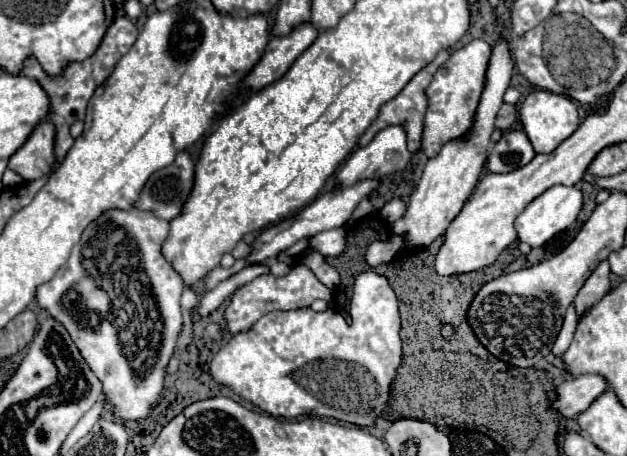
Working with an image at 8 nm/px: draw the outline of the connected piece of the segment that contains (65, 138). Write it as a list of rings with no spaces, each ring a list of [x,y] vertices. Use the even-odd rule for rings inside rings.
[[[116,18],[114,24],[108,28],[100,48],[90,56],[86,58],[84,62],[74,62],[74,64],[68,64],[66,70],[62,72],[62,76],[58,78],[50,78],[44,74],[42,66],[38,64],[38,60],[34,56],[28,56],[24,60],[24,66],[22,70],[18,72],[20,76],[28,76],[32,80],[36,80],[44,92],[48,94],[48,100],[50,100],[50,122],[54,124],[56,128],[56,140],[54,140],[54,156],[56,156],[56,166],[62,162],[62,158],[66,156],[66,152],[72,148],[72,142],[74,138],[70,136],[70,126],[74,120],[82,120],[84,114],[86,114],[86,106],[88,106],[88,100],[92,98],[94,90],[100,86],[100,82],[104,82],[104,78],[108,78],[108,74],[112,72],[112,68],[116,66],[116,62],[132,48],[132,44],[136,42],[138,38],[138,28],[134,26],[132,20],[128,18]]]

